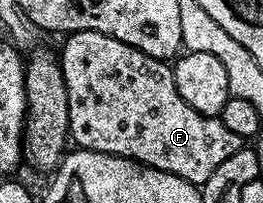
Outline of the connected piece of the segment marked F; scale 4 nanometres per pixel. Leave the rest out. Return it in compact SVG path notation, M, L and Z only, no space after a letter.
M72 31L64 39L67 40L63 43L61 66L69 97L69 135L76 148L134 159L136 163L161 169L164 175L176 175L186 183L202 185L209 181L217 165L245 146L244 139L225 129L219 118L197 113L193 105L185 102L185 97L177 93L170 62L141 53L139 47L125 45L117 37L96 31Z

